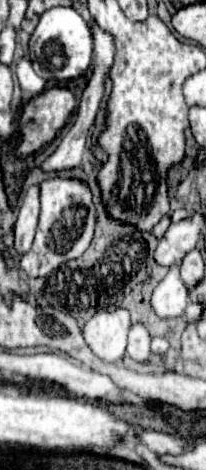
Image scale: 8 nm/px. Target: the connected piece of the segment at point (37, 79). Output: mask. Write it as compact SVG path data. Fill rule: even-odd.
M22 59L18 65L16 65L16 77L20 81L20 87L24 93L30 93L30 95L38 95L46 89L46 79L42 79L34 69L32 69L32 63L28 59Z

